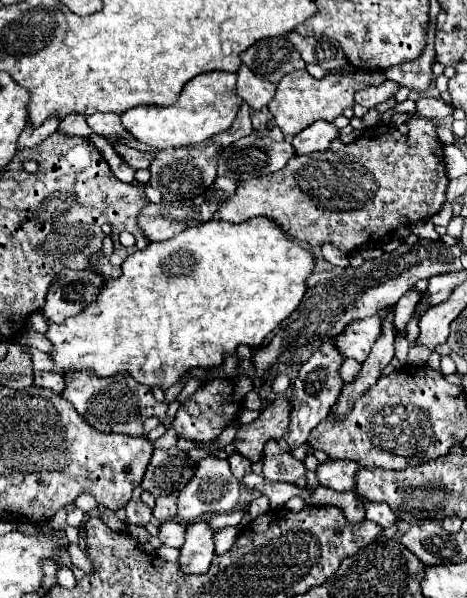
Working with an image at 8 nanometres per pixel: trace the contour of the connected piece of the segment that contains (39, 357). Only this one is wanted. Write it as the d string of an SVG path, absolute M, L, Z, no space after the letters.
M29 349L31 351L31 357L33 357L33 363L35 363L35 369L47 369L47 371L57 371L57 373L65 373L63 369L59 369L55 365L55 361L51 359L51 355L39 351L39 349Z

